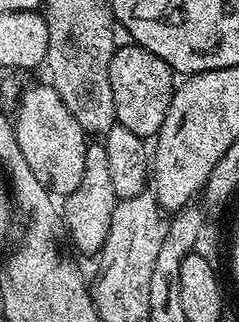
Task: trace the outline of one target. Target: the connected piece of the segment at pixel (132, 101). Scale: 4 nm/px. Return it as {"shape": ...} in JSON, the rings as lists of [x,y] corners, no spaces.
{"shape":[[[133,43],[124,48],[116,48],[109,62],[109,86],[113,86],[113,110],[115,119],[125,130],[133,130],[133,134],[144,138],[154,138],[159,135],[165,122],[165,114],[169,114],[169,106],[173,102],[173,94],[177,87],[176,73],[157,54],[145,50],[140,44]]]}

